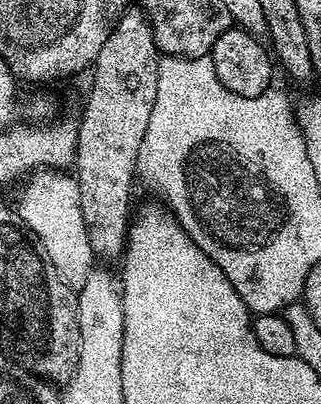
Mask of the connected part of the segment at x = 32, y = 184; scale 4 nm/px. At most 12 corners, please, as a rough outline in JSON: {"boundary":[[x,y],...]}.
{"boundary":[[41,169],[20,220],[79,291],[94,254],[75,176]]}

